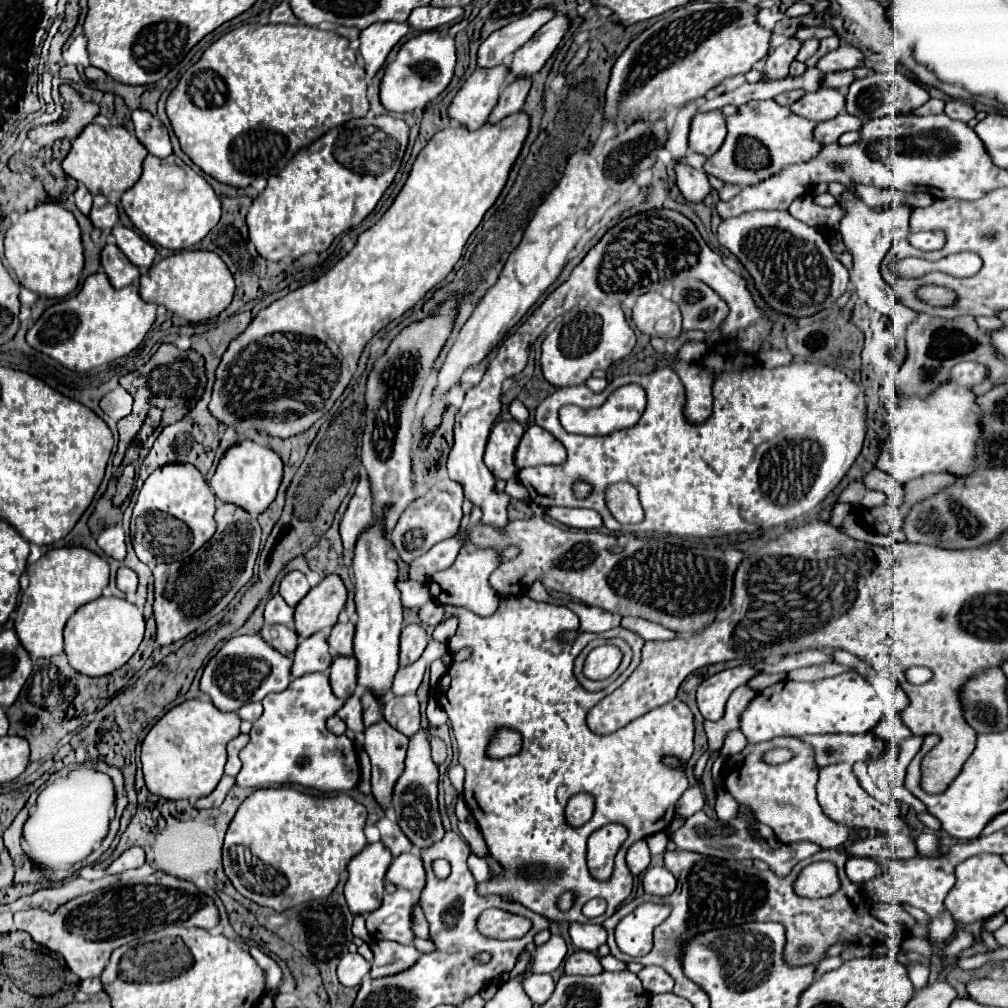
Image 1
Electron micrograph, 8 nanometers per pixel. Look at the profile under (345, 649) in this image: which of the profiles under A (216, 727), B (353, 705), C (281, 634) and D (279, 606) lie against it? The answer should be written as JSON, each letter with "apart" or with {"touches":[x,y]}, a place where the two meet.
{"A":"apart","B":"apart","C":"apart","D":"apart"}

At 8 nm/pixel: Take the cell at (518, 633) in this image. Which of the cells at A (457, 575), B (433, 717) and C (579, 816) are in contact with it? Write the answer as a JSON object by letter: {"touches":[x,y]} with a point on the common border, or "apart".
{"A":{"touches":[473,611]},"B":{"touches":[442,708]},"C":{"touches":[569,800]}}

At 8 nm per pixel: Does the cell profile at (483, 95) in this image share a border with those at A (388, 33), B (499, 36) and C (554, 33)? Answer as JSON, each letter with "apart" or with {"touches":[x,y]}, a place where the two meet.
{"A":"apart","B":{"touches":[493,66]},"C":{"touches":[509,69]}}

